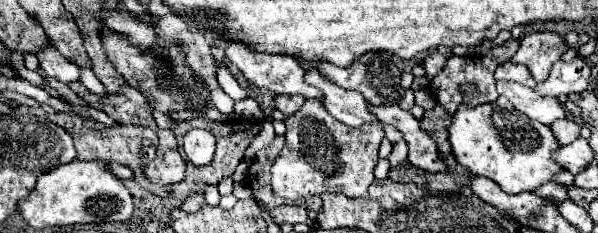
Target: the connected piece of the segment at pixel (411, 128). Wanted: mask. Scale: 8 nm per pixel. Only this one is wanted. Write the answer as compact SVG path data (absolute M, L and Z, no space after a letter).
M398 104L370 106L370 112L382 124L392 124L394 128L398 128L404 134L404 140L408 142L408 160L416 168L420 168L424 172L432 172L432 174L450 172L446 160L438 152L438 146L434 144L434 140L430 140L428 132L422 132L420 120L416 120L410 112L402 110Z

